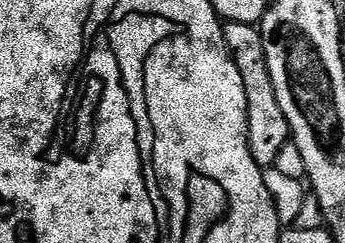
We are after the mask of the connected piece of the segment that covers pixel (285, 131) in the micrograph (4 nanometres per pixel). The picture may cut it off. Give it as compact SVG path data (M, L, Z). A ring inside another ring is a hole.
M229 21L224 25L224 38L238 67L238 75L242 75L242 87L246 87L250 155L254 155L254 163L258 163L261 167L275 166L279 152L290 144L292 132L286 115L282 115L282 103L278 103L278 95L270 79L264 40L256 25L237 21Z

